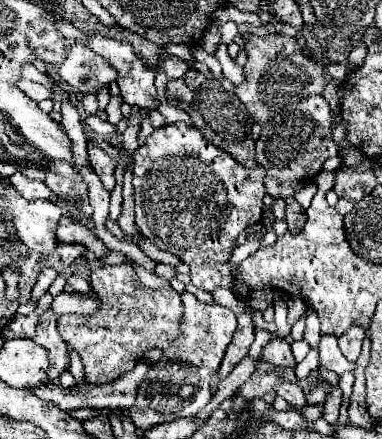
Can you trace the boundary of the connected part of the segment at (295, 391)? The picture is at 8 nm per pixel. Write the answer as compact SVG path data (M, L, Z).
M287 381L277 383L277 395L283 397L287 403L291 403L291 405L293 405L295 409L299 409L299 411L307 405L303 389L301 389L299 385L295 385L295 383L287 383Z

